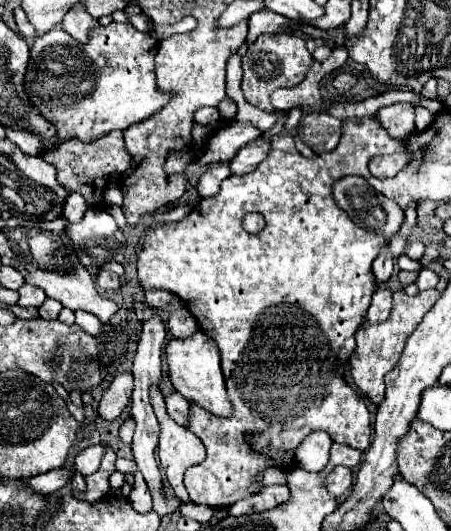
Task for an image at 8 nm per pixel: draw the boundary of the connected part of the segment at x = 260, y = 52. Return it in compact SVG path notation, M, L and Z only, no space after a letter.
M261 34L253 46L249 46L243 56L243 82L245 100L265 112L273 112L269 94L275 88L291 88L305 80L307 70L311 68L313 58L305 46L305 40L295 34Z

